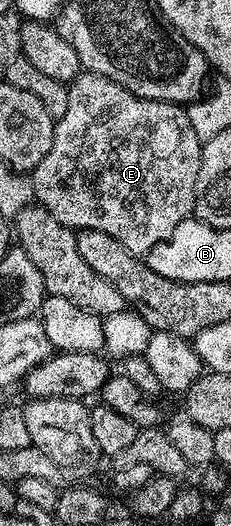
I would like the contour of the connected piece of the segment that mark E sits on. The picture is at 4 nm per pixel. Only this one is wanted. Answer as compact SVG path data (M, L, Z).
M83 71L78 77L71 80L67 92L69 93L69 105L65 108L65 117L61 117L56 122L53 145L49 153L45 153L41 165L37 165L29 175L35 190L34 202L44 207L49 213L53 213L53 217L57 217L61 225L79 231L97 229L101 233L109 233L109 237L117 237L117 241L121 241L121 245L125 245L125 249L129 249L134 255L146 257L153 249L153 245L165 241L169 233L173 233L173 229L181 225L181 221L192 218L195 209L197 173L201 169L201 157L203 156L203 143L197 137L197 133L193 133L193 125L189 125L187 112L180 104L142 99L129 93L121 85L109 81L109 77L101 77L92 71Z

